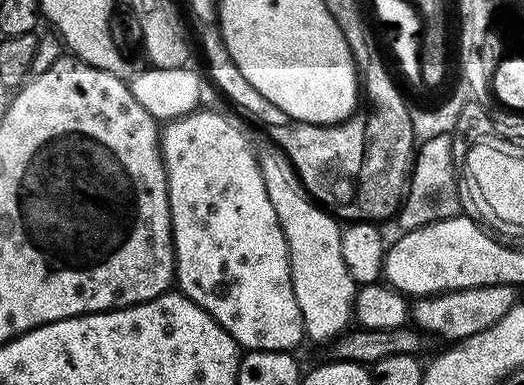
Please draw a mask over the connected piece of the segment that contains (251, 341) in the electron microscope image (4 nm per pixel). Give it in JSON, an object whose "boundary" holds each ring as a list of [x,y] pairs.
{"boundary":[[[197,109],[180,119],[165,122],[160,137],[160,155],[164,159],[166,177],[168,178],[168,196],[170,197],[170,213],[172,214],[172,240],[176,254],[175,282],[186,298],[199,303],[241,349],[248,351],[292,351],[305,338],[302,309],[298,309],[298,301],[294,297],[294,285],[288,260],[288,242],[282,233],[282,225],[278,221],[278,213],[274,213],[274,205],[270,205],[270,193],[266,193],[266,181],[262,177],[262,169],[257,148],[252,148],[248,135],[228,115],[220,111],[204,111]]]}

